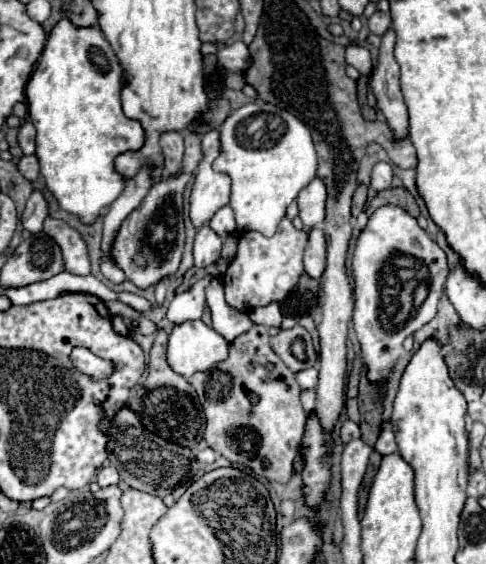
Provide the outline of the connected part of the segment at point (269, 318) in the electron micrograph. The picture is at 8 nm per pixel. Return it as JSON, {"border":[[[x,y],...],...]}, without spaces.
{"border":[[[273,302],[269,306],[263,306],[263,308],[253,308],[249,312],[249,318],[255,322],[255,324],[263,324],[263,326],[275,326],[275,328],[281,328],[281,312],[279,312],[279,304]]]}

